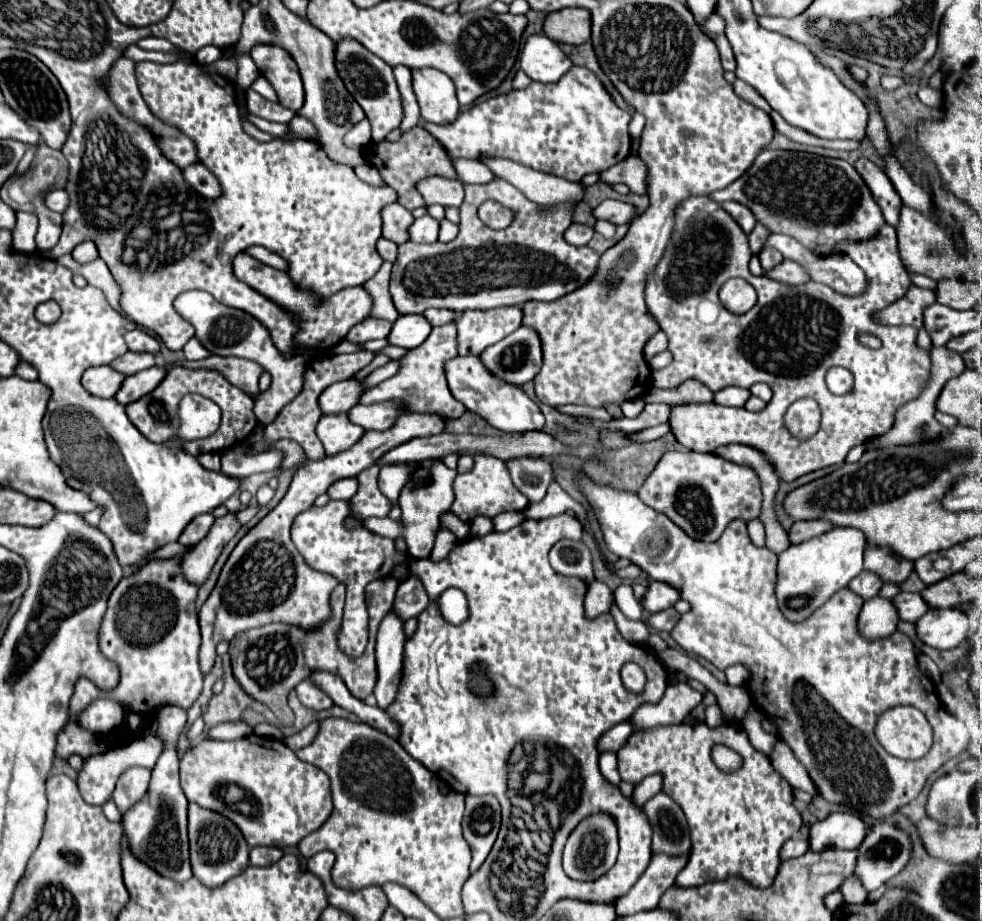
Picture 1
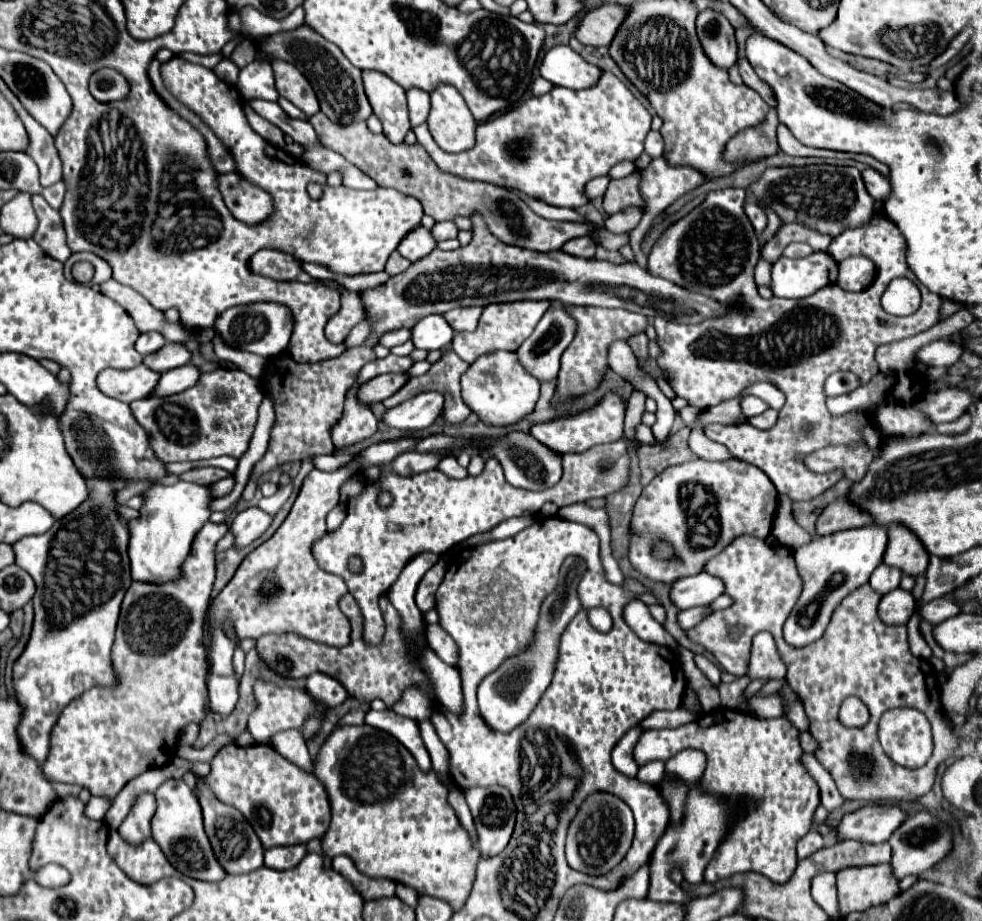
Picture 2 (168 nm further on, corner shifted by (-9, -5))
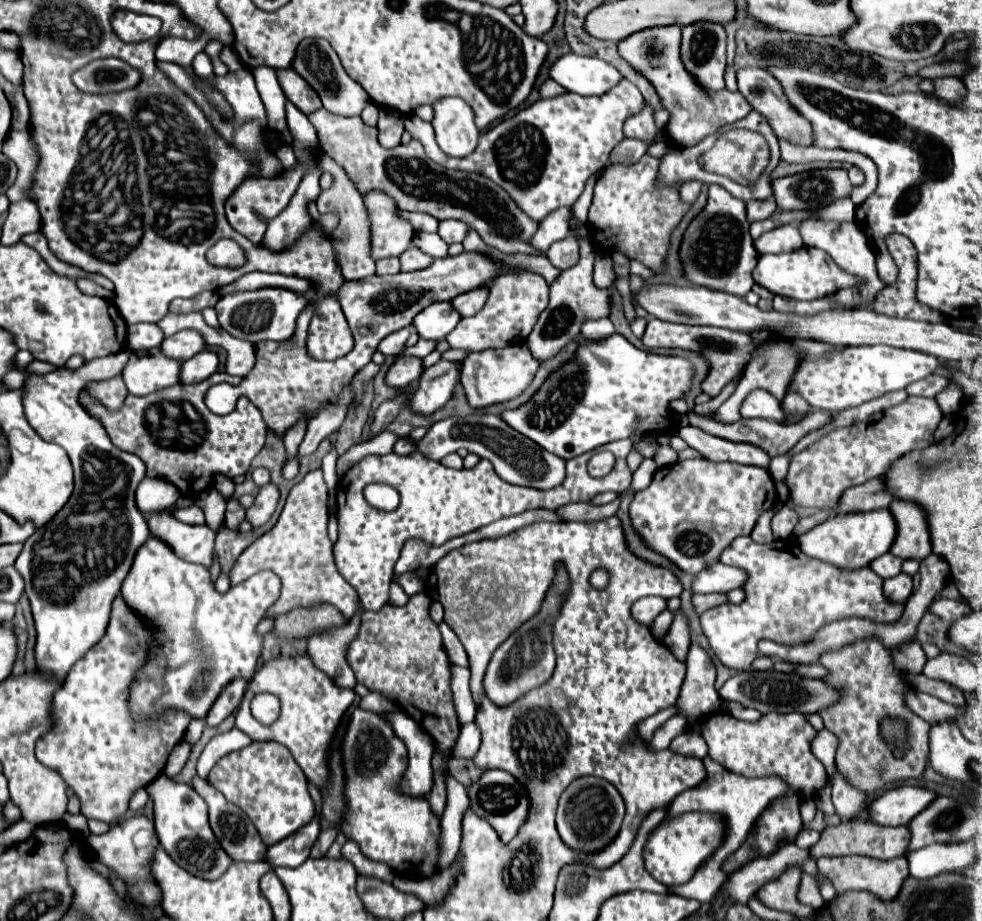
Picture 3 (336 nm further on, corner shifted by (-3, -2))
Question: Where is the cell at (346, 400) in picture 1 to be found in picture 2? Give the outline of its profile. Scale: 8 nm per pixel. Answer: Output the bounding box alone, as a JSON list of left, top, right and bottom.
[359,374,409,404]

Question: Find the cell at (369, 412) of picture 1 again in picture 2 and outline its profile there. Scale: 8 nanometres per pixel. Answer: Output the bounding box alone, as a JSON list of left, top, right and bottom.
[385,392,443,430]

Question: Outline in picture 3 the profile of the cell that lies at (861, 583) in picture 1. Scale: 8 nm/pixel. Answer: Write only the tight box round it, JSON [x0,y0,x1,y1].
[869,553,901,579]

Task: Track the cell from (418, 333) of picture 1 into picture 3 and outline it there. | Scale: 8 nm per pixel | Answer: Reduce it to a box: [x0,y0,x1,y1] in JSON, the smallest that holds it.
[413,301,459,341]

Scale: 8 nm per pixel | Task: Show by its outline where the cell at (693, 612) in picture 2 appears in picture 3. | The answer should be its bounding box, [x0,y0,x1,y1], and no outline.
[691,593,727,615]

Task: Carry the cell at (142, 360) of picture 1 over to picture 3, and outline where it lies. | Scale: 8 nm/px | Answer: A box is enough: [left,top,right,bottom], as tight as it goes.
[159,329,205,361]

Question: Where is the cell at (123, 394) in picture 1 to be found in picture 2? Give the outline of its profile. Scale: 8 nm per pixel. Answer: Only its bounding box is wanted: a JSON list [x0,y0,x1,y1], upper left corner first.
[155,364,201,396]

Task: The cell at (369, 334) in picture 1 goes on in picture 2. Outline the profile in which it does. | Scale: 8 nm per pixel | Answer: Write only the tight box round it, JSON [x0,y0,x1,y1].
[379,330,411,348]

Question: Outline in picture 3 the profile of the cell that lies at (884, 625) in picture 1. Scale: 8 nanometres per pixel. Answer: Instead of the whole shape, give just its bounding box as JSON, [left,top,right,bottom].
[883,573,911,603]

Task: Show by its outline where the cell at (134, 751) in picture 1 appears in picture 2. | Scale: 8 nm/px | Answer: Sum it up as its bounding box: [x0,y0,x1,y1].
[85,798,111,820]

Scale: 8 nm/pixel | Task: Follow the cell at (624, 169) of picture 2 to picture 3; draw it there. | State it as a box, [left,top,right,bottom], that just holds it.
[609,139,649,163]

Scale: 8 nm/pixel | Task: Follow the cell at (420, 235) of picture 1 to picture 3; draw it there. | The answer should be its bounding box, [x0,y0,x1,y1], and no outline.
[439,221,469,243]

